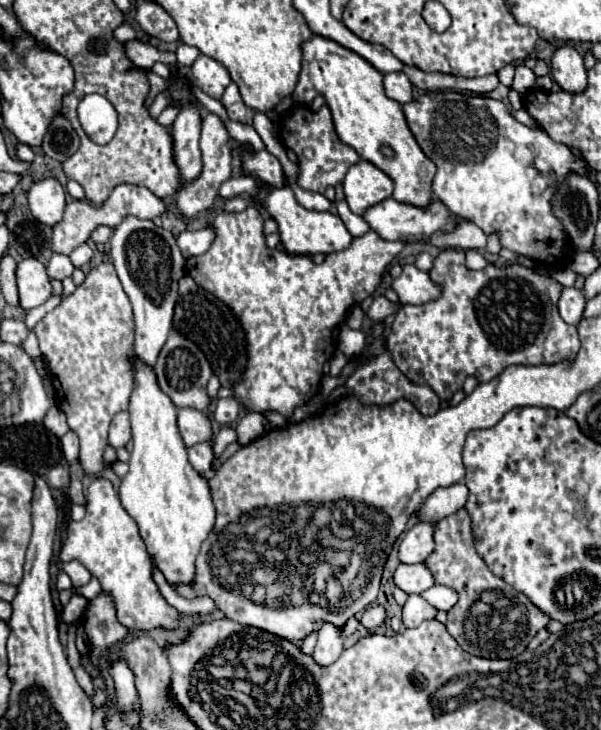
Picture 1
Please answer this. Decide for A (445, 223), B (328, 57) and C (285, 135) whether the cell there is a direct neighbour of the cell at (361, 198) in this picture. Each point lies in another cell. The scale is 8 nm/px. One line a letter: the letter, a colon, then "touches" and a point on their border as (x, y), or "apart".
A: touches (376, 203)
B: touches (381, 171)
C: touches (349, 168)

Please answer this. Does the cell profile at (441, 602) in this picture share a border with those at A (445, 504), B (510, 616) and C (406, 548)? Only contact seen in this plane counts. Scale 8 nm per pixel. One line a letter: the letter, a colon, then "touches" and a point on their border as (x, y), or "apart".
A: apart
B: touches (455, 591)
C: apart

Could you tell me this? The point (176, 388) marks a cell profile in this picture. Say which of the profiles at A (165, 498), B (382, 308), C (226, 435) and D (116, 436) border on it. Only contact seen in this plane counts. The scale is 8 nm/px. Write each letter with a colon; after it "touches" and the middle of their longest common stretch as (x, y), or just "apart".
A: touches (163, 391)
B: apart
C: apart
D: apart

